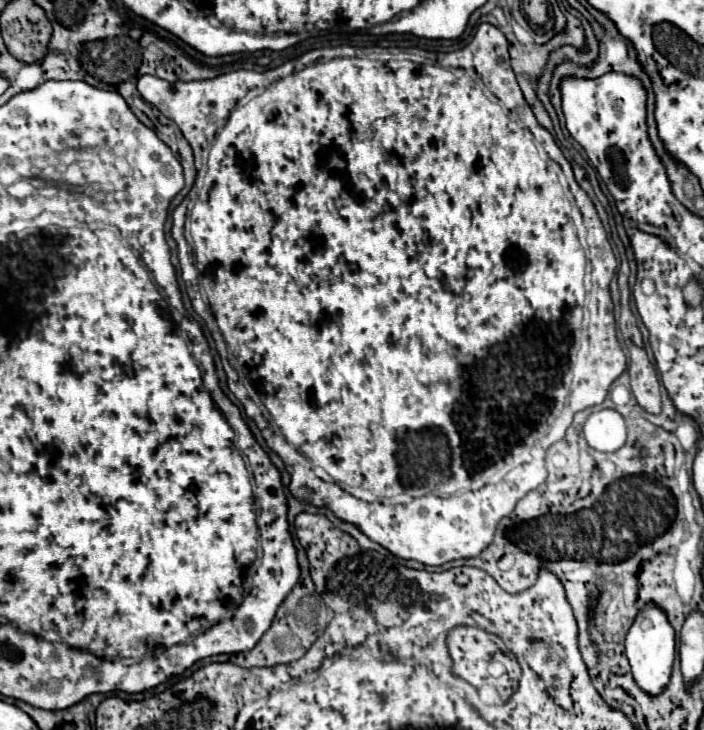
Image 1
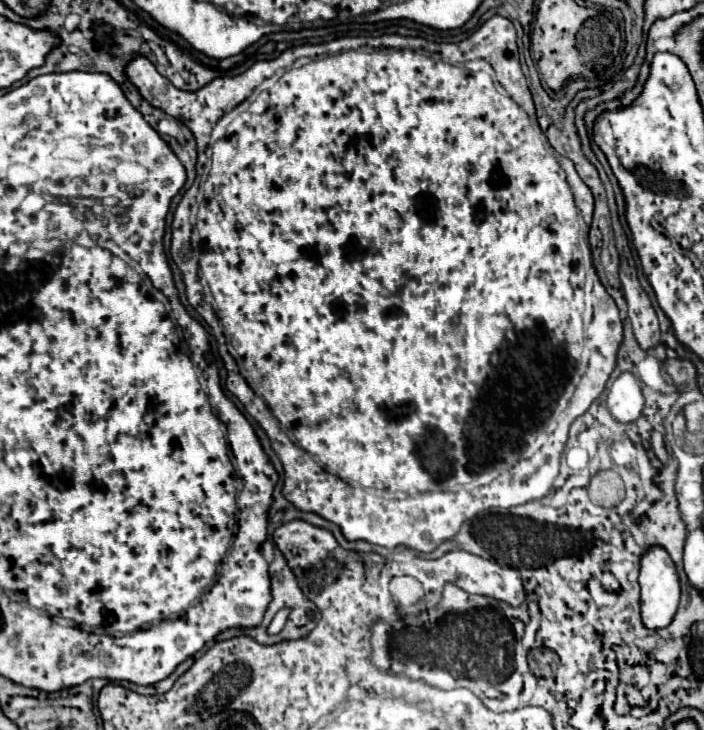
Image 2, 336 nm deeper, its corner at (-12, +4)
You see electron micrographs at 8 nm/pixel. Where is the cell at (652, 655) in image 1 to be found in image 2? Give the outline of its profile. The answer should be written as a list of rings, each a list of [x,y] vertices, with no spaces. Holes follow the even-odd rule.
[[[650,547],[642,555],[642,565],[640,565],[640,587],[642,587],[642,623],[646,629],[656,631],[664,629],[672,623],[678,603],[680,603],[680,583],[678,583],[678,573],[676,567],[670,559],[670,555],[662,547]]]

